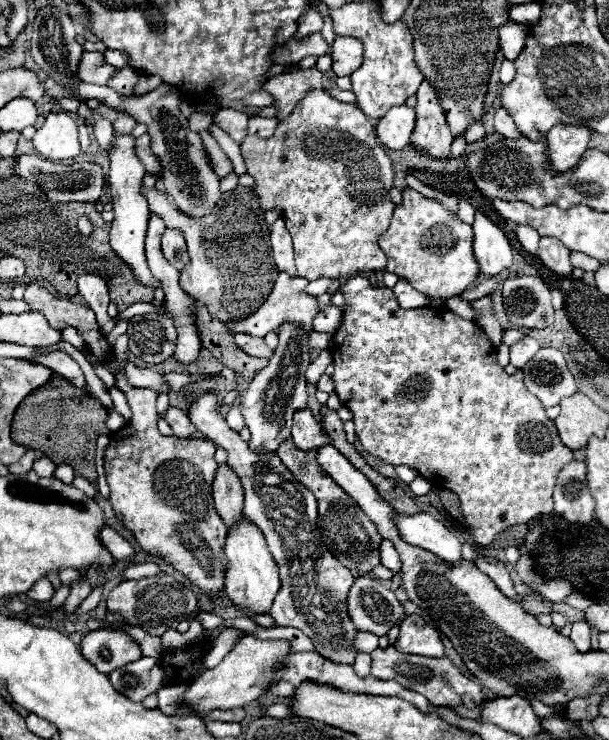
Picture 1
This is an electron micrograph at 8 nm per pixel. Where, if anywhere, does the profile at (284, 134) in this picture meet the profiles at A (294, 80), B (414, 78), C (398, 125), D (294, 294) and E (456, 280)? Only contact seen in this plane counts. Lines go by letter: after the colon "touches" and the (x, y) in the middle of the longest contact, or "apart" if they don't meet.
A: touches (301, 100)
B: touches (364, 113)
C: touches (377, 139)
D: touches (303, 278)
E: touches (380, 237)

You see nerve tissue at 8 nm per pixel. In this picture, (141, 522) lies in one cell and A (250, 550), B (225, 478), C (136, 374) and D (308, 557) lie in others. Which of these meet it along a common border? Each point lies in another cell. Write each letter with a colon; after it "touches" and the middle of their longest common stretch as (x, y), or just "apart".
A: touches (226, 557)
B: touches (213, 500)
C: touches (133, 384)
D: touches (210, 440)

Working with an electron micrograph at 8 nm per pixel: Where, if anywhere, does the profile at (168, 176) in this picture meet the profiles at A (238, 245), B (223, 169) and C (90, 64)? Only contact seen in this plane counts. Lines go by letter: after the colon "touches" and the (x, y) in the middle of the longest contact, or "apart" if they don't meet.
A: touches (188, 215)
B: touches (209, 156)
C: touches (93, 83)

